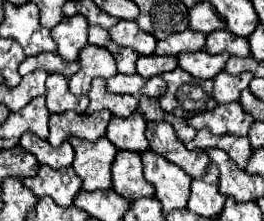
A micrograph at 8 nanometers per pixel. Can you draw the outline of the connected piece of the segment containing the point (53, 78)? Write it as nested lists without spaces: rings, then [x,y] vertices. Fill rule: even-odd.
[[[50,74],[46,80],[46,108],[52,114],[64,112],[64,110],[76,110],[84,112],[88,106],[88,96],[74,96],[68,90],[68,78],[62,78],[62,74]]]

